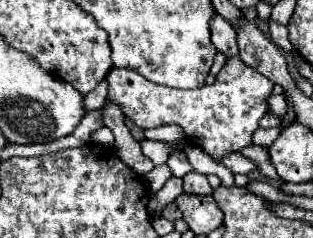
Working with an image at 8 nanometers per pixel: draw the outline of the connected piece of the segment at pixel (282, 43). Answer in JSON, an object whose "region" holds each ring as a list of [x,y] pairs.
{"region":[[[269,21],[269,31],[271,31],[271,41],[273,41],[279,49],[283,49],[285,53],[293,53],[293,55],[297,55],[295,47],[289,43],[287,27],[283,27],[283,25],[275,23],[275,21]]]}

